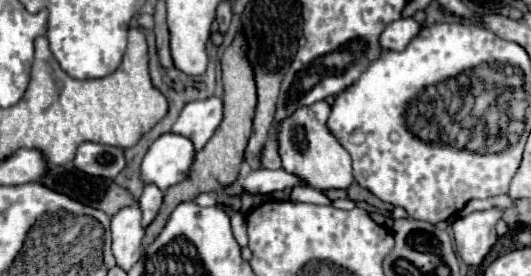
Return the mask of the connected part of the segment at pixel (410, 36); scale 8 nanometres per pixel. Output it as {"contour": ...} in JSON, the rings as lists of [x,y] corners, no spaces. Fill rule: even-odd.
{"contour":[[[402,18],[384,30],[384,36],[380,36],[380,44],[386,50],[402,52],[418,36],[418,32],[420,32],[420,24],[414,18]]]}

